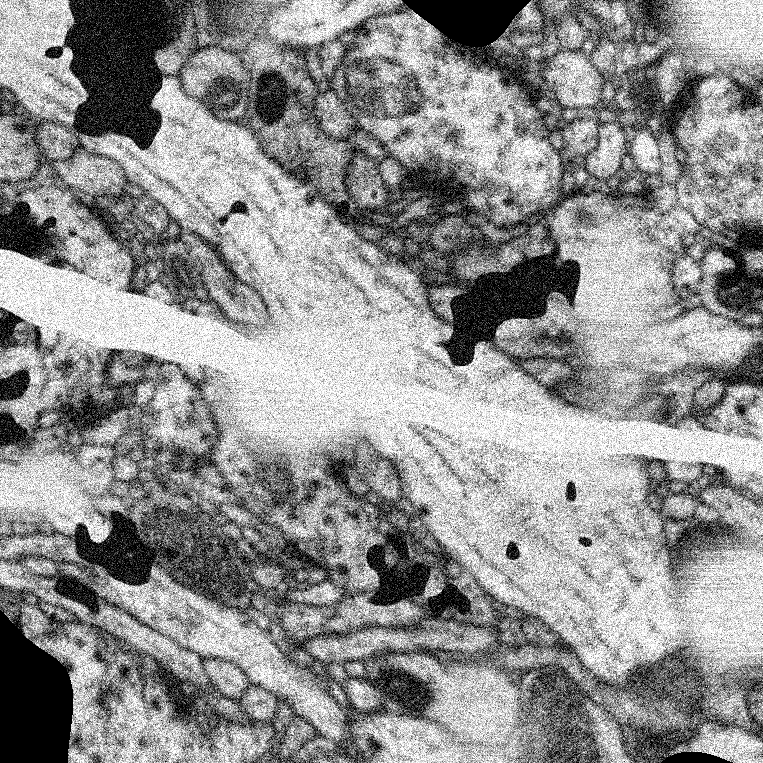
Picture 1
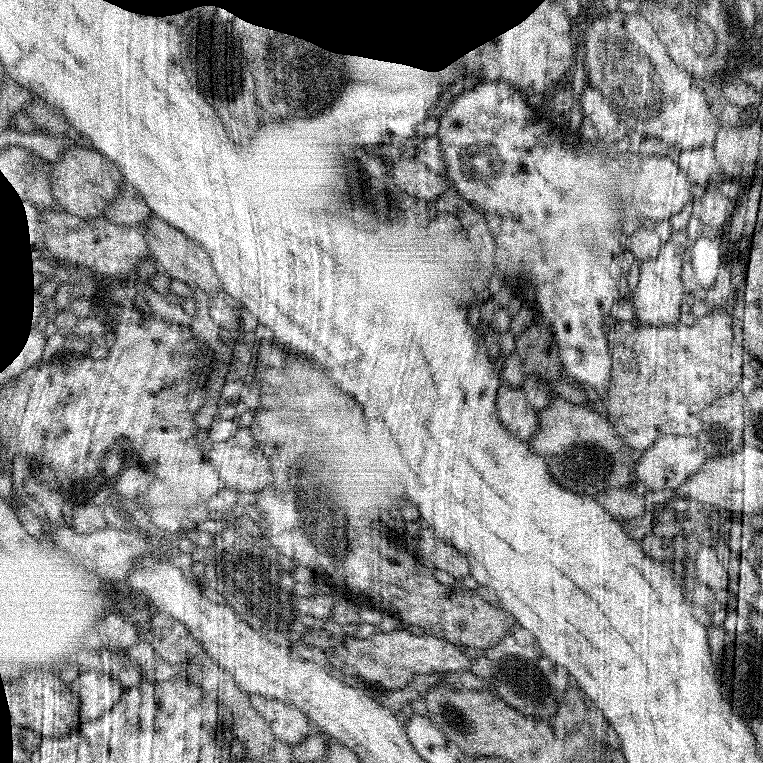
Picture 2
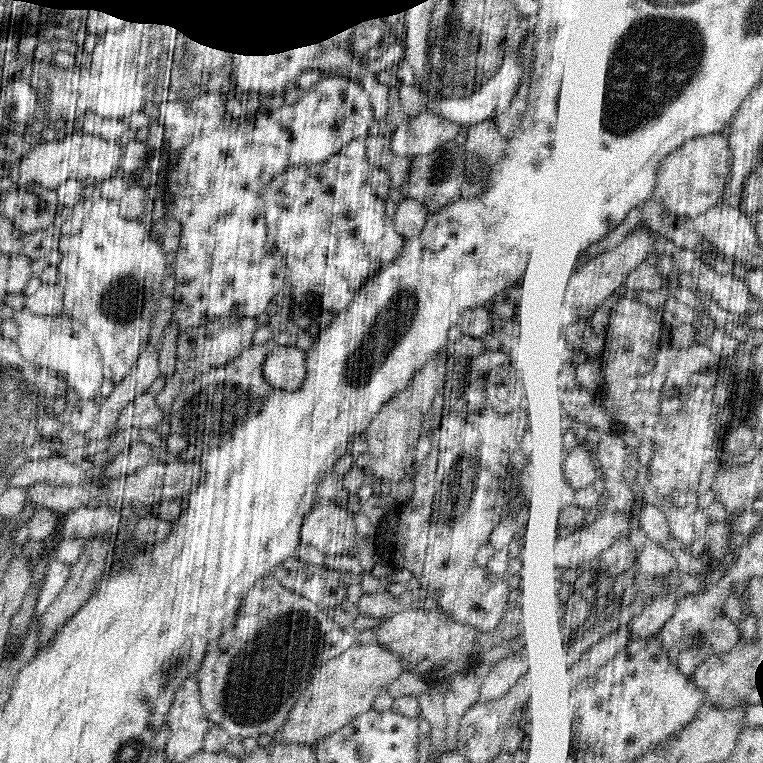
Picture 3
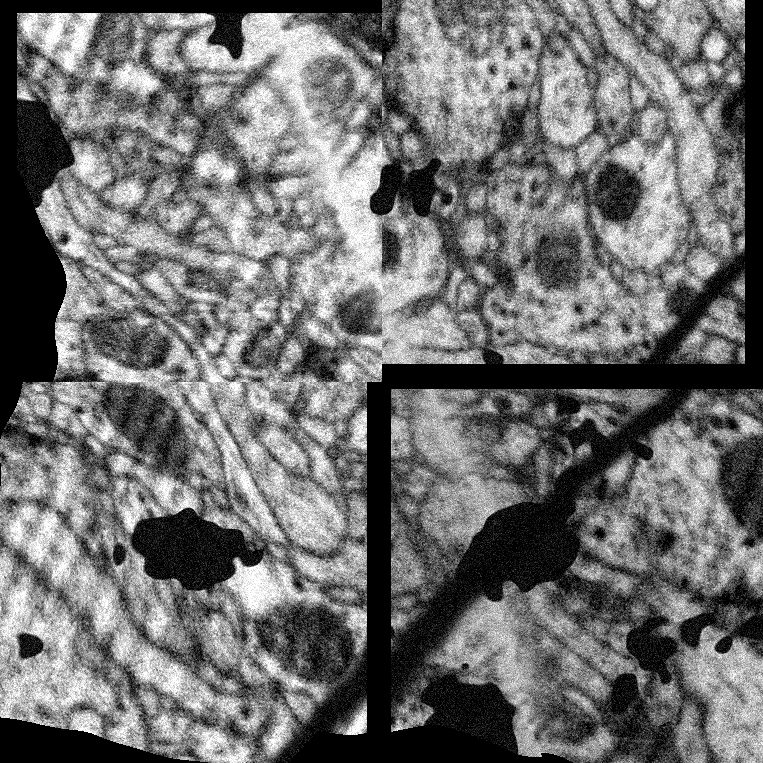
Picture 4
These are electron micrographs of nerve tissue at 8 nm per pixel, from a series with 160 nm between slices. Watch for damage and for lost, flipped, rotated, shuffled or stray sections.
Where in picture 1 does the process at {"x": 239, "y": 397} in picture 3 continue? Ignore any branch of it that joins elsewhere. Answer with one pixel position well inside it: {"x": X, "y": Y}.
{"x": 533, "y": 328}

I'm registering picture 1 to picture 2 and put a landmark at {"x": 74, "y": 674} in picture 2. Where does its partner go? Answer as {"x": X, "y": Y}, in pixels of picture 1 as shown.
{"x": 11, "y": 600}

